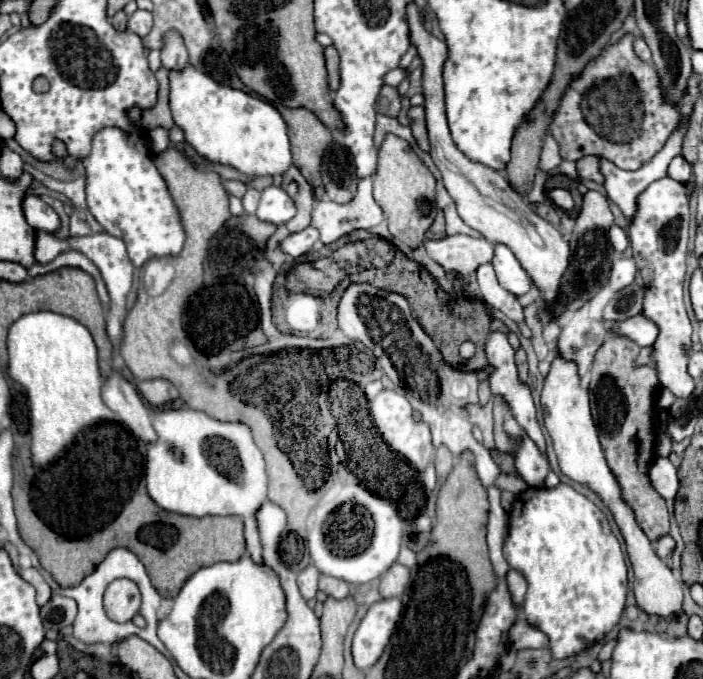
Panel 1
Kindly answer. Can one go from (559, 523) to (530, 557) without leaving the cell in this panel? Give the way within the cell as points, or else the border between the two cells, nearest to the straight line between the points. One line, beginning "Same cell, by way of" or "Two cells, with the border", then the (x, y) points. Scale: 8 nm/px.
Same cell, by way of (539, 528)

